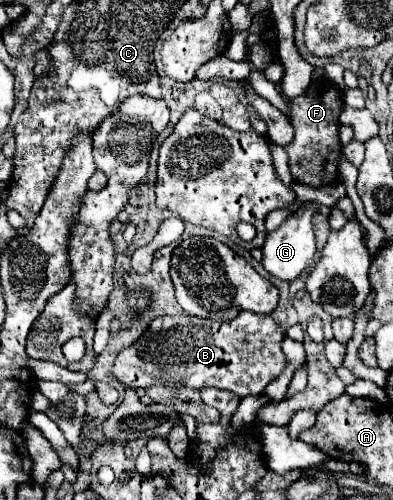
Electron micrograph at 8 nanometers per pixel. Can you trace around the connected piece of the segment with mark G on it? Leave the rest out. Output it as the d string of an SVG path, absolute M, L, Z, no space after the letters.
M306 204L302 206L298 212L290 214L274 232L270 232L266 236L266 242L262 246L262 266L268 274L272 274L274 278L280 280L294 280L298 278L304 270L308 270L314 264L314 254L316 254L316 240L314 240L314 232L312 232L312 216L314 214L330 214L330 208L320 204Z

